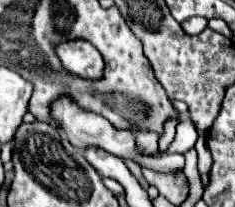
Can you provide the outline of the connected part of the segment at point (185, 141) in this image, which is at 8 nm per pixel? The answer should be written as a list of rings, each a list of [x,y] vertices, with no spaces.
[[[173,100],[173,106],[180,112],[181,120],[176,127],[176,135],[173,143],[169,147],[169,151],[172,153],[184,154],[186,151],[194,147],[198,133],[189,119],[188,106],[182,101]]]

